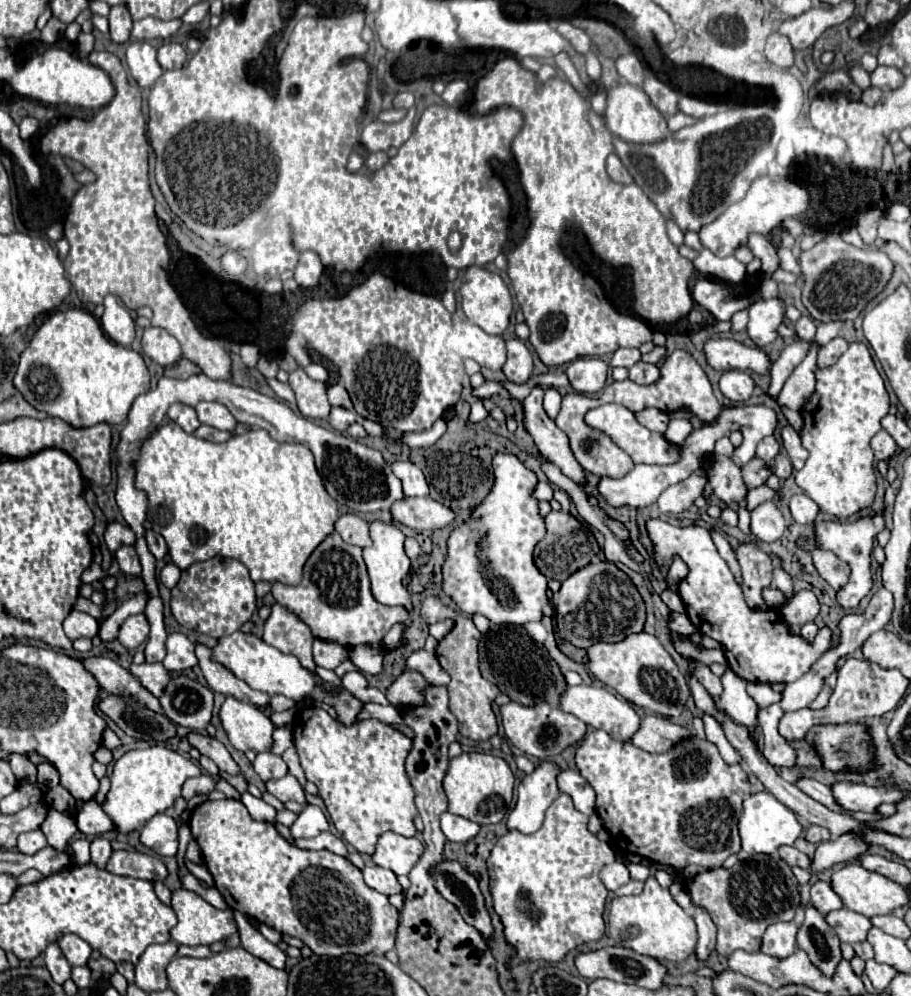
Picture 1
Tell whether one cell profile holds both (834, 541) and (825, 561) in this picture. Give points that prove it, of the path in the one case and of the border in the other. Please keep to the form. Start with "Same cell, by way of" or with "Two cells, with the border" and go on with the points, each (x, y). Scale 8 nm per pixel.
Two cells, with the border (814, 533), (817, 542), (824, 549), (831, 551), (848, 564), (848, 582), (840, 590), (836, 591)

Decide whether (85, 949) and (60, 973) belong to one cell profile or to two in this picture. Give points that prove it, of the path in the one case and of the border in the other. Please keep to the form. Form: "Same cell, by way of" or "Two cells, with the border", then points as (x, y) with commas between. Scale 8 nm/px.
Two cells, with the border (57, 942), (57, 944), (60, 946), (60, 949), (62, 950), (62, 953), (64, 954), (64, 957), (68, 960), (68, 963), (70, 963), (72, 967)

